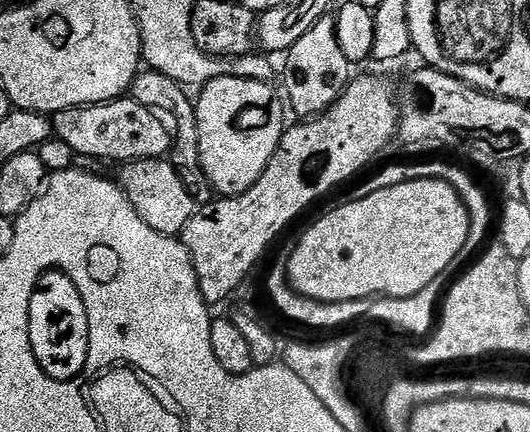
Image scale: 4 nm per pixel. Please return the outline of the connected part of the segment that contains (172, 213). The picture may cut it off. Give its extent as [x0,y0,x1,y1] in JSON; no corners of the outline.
[116,158,196,236]

